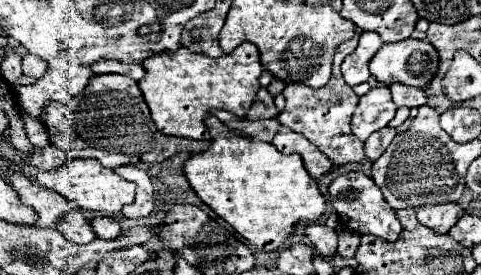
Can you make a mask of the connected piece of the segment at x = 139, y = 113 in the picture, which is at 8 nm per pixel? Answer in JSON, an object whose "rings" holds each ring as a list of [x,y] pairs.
{"rings":[[[96,74],[90,84],[68,104],[48,102],[44,124],[50,142],[72,158],[96,158],[102,166],[114,168],[130,162],[164,162],[178,152],[204,152],[210,142],[194,142],[160,134],[138,88],[138,82],[120,74]]]}

